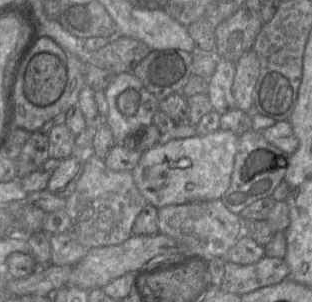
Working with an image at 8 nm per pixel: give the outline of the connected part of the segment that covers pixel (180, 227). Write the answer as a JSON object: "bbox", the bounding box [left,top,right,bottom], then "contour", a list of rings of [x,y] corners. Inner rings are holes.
{"bbox":[157,199,243,261],"contour":[[[221,199],[168,205],[158,209],[157,215],[160,233],[175,240],[181,252],[194,253],[206,261],[216,257],[226,260],[229,250],[243,234],[243,220],[227,209]]]}

